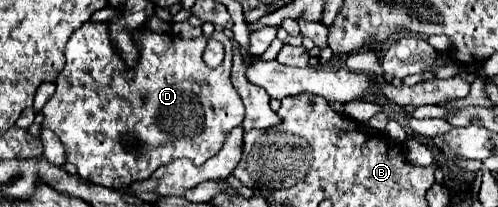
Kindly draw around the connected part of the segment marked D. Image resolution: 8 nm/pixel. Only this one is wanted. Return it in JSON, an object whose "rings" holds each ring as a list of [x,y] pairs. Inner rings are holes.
{"rings":[[[84,22],[84,26],[80,26],[80,30],[76,30],[76,34],[72,34],[66,44],[66,66],[56,78],[54,96],[42,108],[42,126],[50,128],[62,140],[68,150],[68,162],[78,168],[78,174],[92,184],[114,190],[126,190],[132,182],[148,178],[156,168],[178,158],[206,162],[214,156],[214,152],[220,150],[224,138],[228,138],[232,128],[240,126],[244,120],[244,106],[230,80],[232,44],[224,32],[214,32],[214,38],[220,40],[226,50],[224,62],[218,68],[208,68],[202,60],[202,52],[206,48],[204,36],[186,40],[168,32],[156,34],[144,28],[134,30],[132,36],[140,50],[140,58],[136,66],[126,66],[116,46],[112,46],[108,22]],[[126,112],[138,116],[138,122],[134,126],[134,120],[130,120]],[[124,136],[134,142],[132,148],[122,142]]]}

